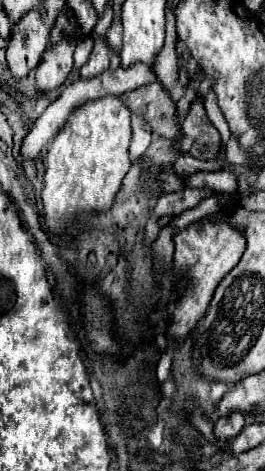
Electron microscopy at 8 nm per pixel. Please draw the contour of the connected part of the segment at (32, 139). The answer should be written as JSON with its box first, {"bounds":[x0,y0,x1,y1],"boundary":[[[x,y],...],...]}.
{"bounds":[20,65,156,163],"boundary":[[[132,65],[132,67],[128,67],[128,69],[118,67],[116,71],[104,71],[104,73],[96,75],[96,77],[92,77],[92,79],[78,79],[78,81],[74,81],[74,83],[68,85],[68,87],[62,91],[62,95],[60,95],[54,103],[50,103],[48,109],[34,121],[34,125],[30,127],[30,133],[28,133],[28,135],[24,137],[24,141],[22,141],[20,155],[22,155],[24,159],[30,159],[30,161],[36,163],[36,161],[42,157],[42,151],[46,149],[46,145],[48,145],[48,143],[60,133],[60,129],[68,123],[68,117],[70,117],[80,105],[84,105],[86,101],[90,101],[90,99],[100,99],[100,97],[108,97],[108,95],[122,95],[122,93],[126,93],[126,91],[130,91],[130,89],[148,85],[148,83],[152,83],[152,81],[156,81],[156,75],[154,75],[150,69],[144,69],[144,65]]]}

